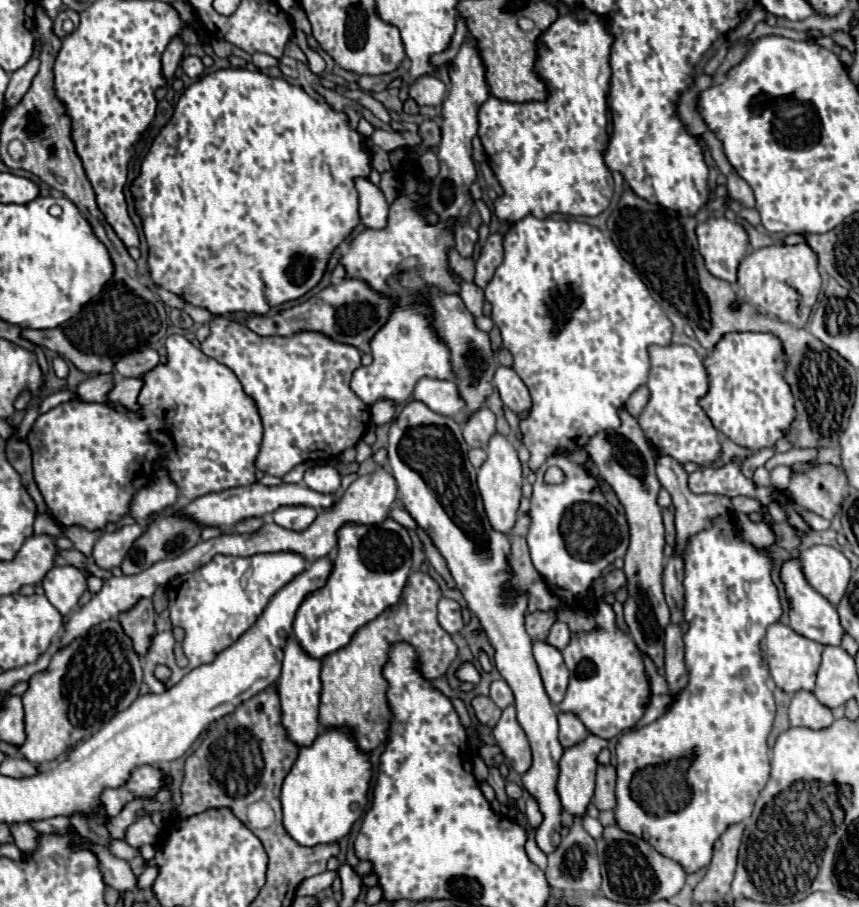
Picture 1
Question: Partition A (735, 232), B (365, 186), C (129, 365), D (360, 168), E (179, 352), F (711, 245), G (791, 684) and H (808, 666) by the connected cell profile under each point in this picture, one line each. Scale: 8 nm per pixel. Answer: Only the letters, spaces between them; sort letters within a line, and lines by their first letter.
A F
B
C
D
E
G H

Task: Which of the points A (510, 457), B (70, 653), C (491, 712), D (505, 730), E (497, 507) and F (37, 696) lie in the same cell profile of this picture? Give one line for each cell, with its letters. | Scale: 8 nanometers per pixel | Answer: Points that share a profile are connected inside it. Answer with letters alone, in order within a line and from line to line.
A E
B F
C
D

